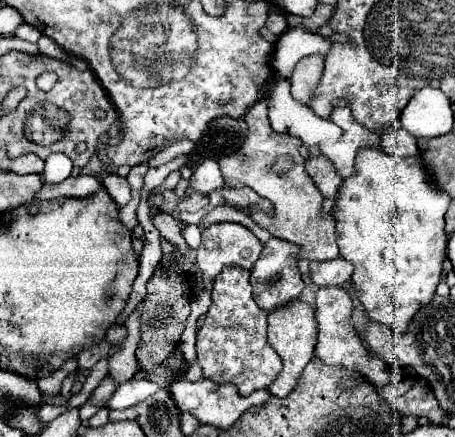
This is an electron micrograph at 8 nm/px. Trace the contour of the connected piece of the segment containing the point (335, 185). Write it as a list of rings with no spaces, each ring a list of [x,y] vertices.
[[[316,156],[316,158],[306,160],[306,174],[314,180],[316,188],[320,190],[320,194],[324,198],[336,196],[336,192],[340,188],[340,182],[342,182],[342,176],[336,172],[332,162],[328,162],[328,158]]]

